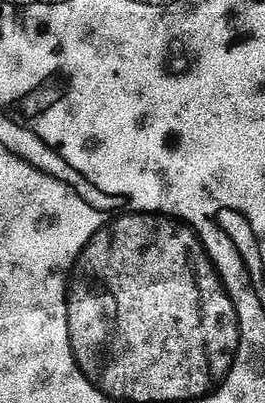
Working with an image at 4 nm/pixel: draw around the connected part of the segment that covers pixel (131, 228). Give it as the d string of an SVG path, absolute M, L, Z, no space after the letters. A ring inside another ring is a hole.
M115 210L115 214L111 214L111 218L107 218L107 222L103 222L103 226L99 226L99 230L95 230L95 234L91 234L83 246L79 246L79 254L71 258L67 272L64 305L66 350L73 357L77 354L103 354L103 350L99 350L99 330L111 318L123 326L123 330L119 330L119 334L123 334L123 338L119 338L119 342L123 342L123 346L119 346L119 354L143 354L143 350L139 350L139 342L147 342L147 338L139 338L139 334L151 334L151 354L167 354L167 350L171 350L171 342L179 338L179 334L171 334L171 330L179 330L179 326L171 326L171 318L211 318L211 322L223 322L227 318L227 322L231 322L231 354L243 354L243 314L239 314L239 302L235 302L235 294L231 294L231 286L227 286L223 266L219 266L219 262L215 262L215 254L211 254L211 246L207 246L203 230L199 230L191 218L183 218L183 214L171 214L171 210Z

